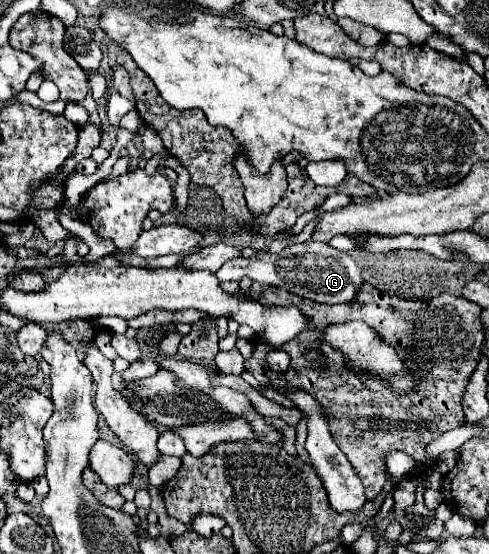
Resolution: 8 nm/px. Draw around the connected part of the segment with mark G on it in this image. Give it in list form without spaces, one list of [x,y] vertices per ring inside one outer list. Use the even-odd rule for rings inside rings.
[[[297,243],[281,253],[255,253],[247,259],[231,259],[227,261],[219,271],[217,277],[221,281],[241,281],[243,277],[249,277],[253,281],[259,281],[263,285],[275,285],[281,287],[293,295],[299,295],[303,299],[319,301],[319,303],[349,303],[355,299],[355,291],[361,287],[361,271],[351,259],[351,255],[337,251],[329,247],[327,243]]]

